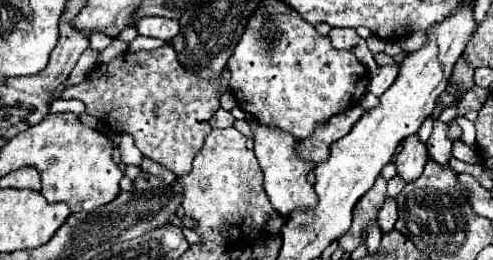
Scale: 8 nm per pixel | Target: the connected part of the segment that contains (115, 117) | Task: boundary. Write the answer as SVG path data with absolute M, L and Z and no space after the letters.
M161 46L157 50L127 50L111 62L99 62L83 82L75 86L67 86L59 98L63 100L81 100L87 106L87 114L107 122L109 126L117 126L119 134L131 134L135 146L143 152L143 156L153 162L167 166L175 176L187 174L191 170L191 160L201 150L205 136L211 132L209 118L219 108L219 78L215 82L203 82L201 78L185 72L185 68L177 62L173 46Z

